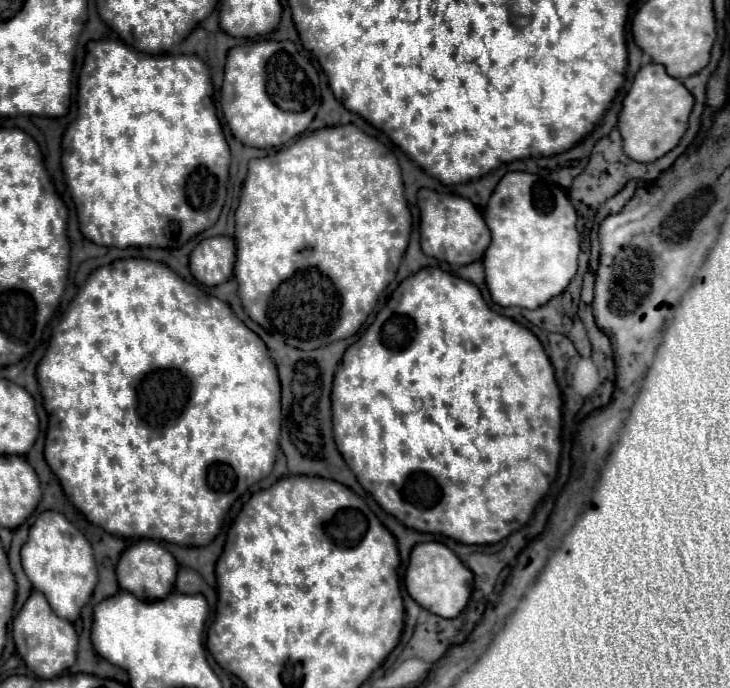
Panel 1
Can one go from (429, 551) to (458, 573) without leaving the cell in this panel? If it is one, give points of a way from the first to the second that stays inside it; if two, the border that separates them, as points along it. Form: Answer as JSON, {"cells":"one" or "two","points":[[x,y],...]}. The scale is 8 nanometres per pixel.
{"cells":"one","points":[[458,567]]}

